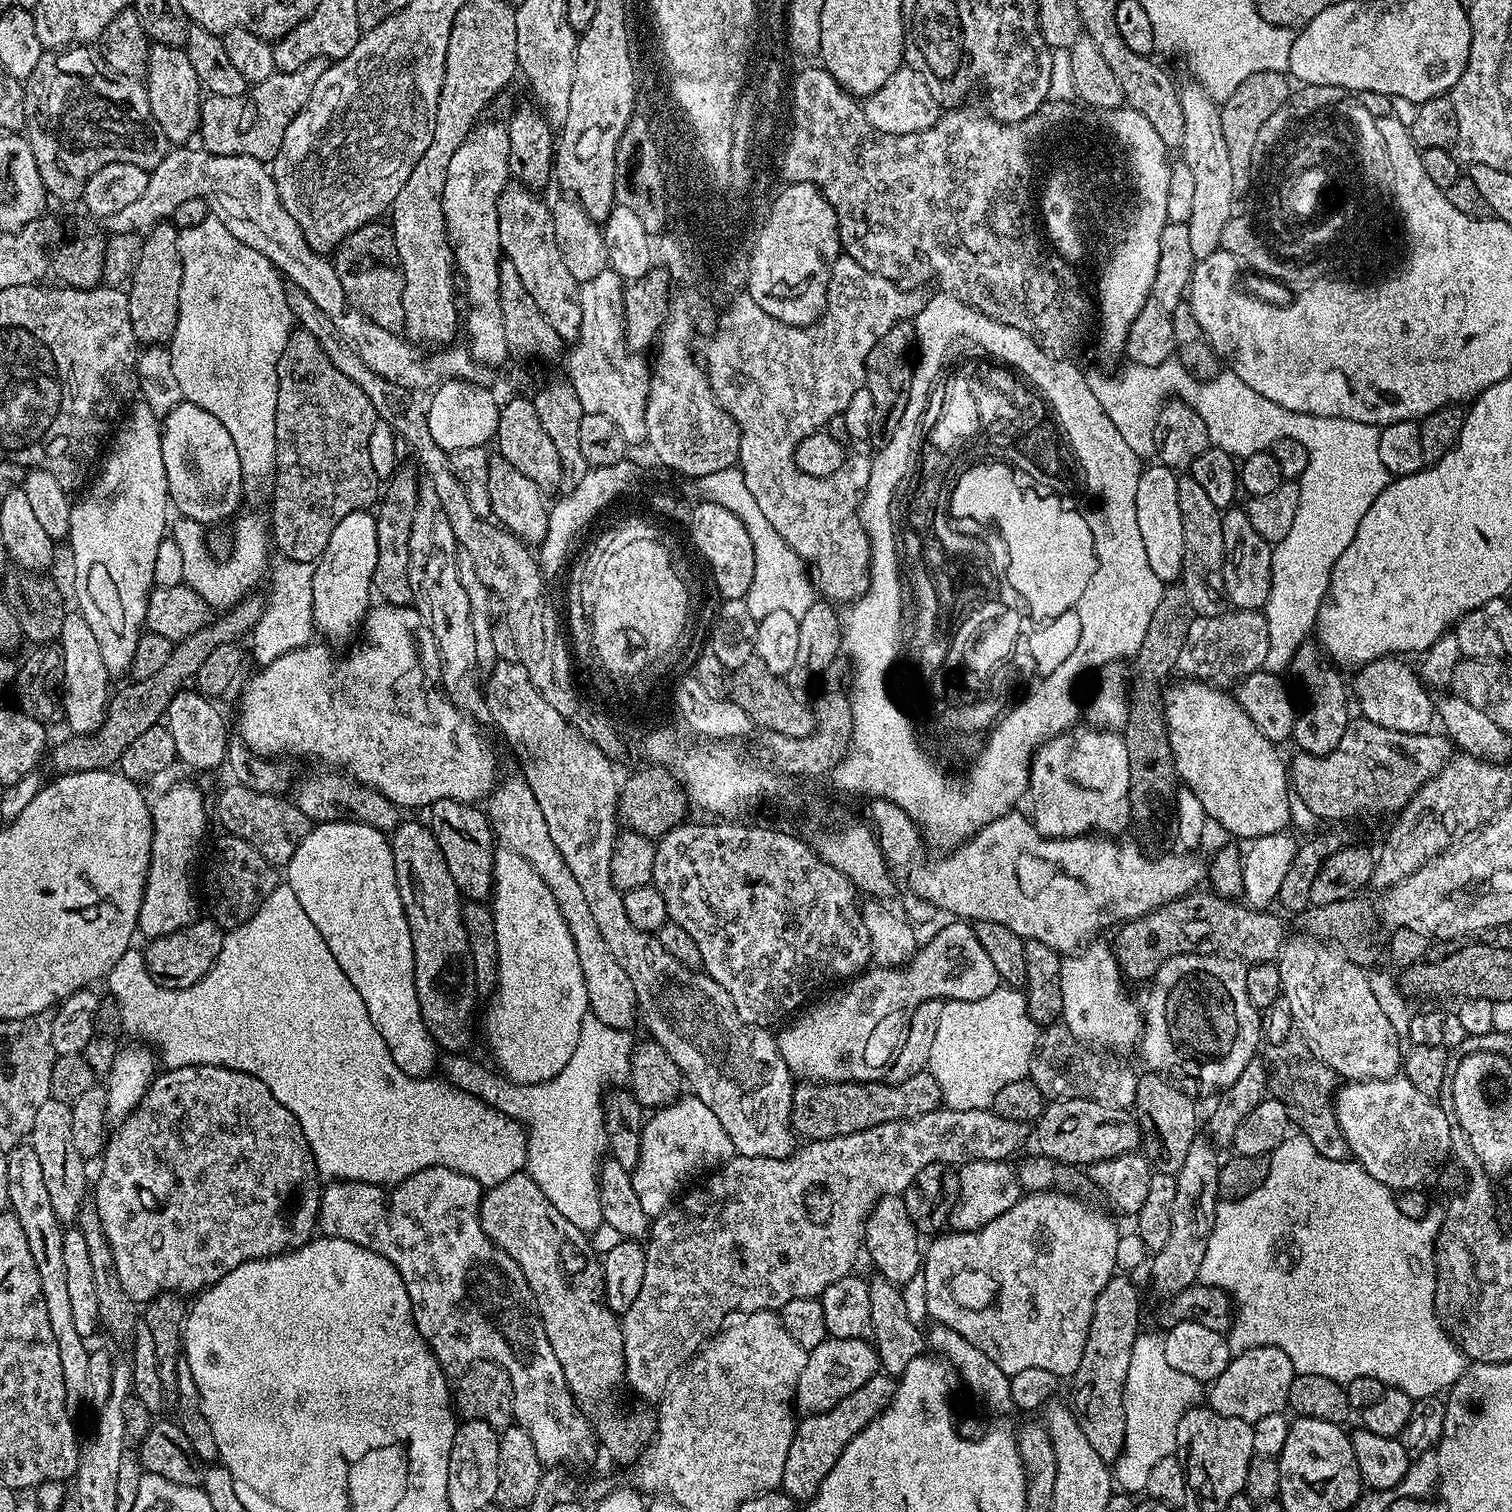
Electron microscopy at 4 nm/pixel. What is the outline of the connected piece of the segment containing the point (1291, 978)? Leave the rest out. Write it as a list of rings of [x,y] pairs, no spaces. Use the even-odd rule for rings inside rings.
[[[1307,934],[1289,935],[1285,939],[1283,946],[1278,953],[1278,963],[1280,966],[1280,991],[1282,993],[1283,1003],[1288,1003],[1286,1007],[1287,1015],[1290,1017],[1293,1025],[1298,1029],[1301,1036],[1310,1045],[1313,1052],[1320,1057],[1320,1061],[1326,1066],[1334,1069],[1337,1077],[1343,1078],[1345,1081],[1354,1080],[1385,1080],[1391,1076],[1397,1075],[1402,1068],[1402,1048],[1400,1052],[1400,1036],[1396,1033],[1396,1028],[1392,1025],[1390,1017],[1384,1013],[1384,1008],[1380,1005],[1380,1000],[1376,997],[1376,992],[1372,989],[1372,984],[1368,981],[1368,976],[1361,965],[1355,964],[1352,959],[1345,956],[1339,947],[1333,946],[1331,943],[1315,939]]]

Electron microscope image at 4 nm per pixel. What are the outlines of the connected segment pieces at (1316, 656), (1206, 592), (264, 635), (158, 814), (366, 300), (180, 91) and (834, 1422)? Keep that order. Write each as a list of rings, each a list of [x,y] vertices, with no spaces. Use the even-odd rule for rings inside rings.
[[[1311,643],[1301,644],[1292,655],[1290,672],[1308,687],[1309,708],[1304,708],[1301,712],[1299,709],[1295,713],[1290,740],[1291,743],[1297,744],[1295,747],[1299,751],[1321,756],[1330,754],[1330,750],[1338,746],[1342,734],[1346,734],[1346,726],[1350,719],[1347,708],[1348,700],[1350,704],[1350,692],[1349,689],[1348,692],[1344,689],[1344,680],[1340,677],[1341,669],[1329,663],[1325,653],[1315,643]]]
[[[1184,474],[1177,479],[1178,507],[1181,515],[1183,533],[1182,568],[1179,579],[1184,585],[1186,594],[1190,598],[1190,606],[1197,616],[1218,616],[1226,608],[1224,594],[1224,543],[1222,542],[1221,509],[1210,502],[1210,497],[1194,482],[1191,474]]]
[[[283,559],[281,563],[270,574],[272,576],[272,586],[270,588],[269,596],[266,596],[265,607],[262,618],[253,628],[250,634],[250,641],[252,640],[252,654],[257,665],[263,666],[270,662],[276,661],[282,654],[289,653],[290,650],[303,648],[315,637],[315,624],[313,622],[313,570],[315,563],[300,562]]]
[[[176,784],[154,800],[151,809],[150,866],[136,923],[139,935],[147,938],[174,934],[198,919],[196,896],[192,893],[192,863],[204,836],[204,796],[192,784]]]
[[[384,222],[363,224],[358,230],[350,233],[341,244],[336,245],[332,261],[339,281],[342,283],[342,288],[347,294],[348,304],[352,308],[358,309],[360,313],[366,314],[368,318],[376,322],[378,326],[382,326],[383,329],[401,333],[405,324],[405,314],[402,307],[404,275],[401,273],[398,246],[394,242],[391,227],[387,223],[380,223]]]
[[[158,43],[149,47],[146,87],[150,110],[154,110],[154,118],[158,118],[158,126],[162,126],[162,134],[166,134],[169,145],[187,145],[191,141],[188,139],[191,136],[193,139],[200,130],[202,89],[198,74],[194,74],[194,65],[190,63],[183,47],[175,48]]]
[[[887,1374],[871,1376],[854,1394],[846,1394],[830,1410],[805,1415],[796,1425],[796,1433],[790,1442],[790,1454],[786,1454],[786,1466],[782,1470],[782,1488],[793,1500],[807,1502],[816,1495],[826,1474],[838,1462],[842,1450],[864,1429],[881,1410],[890,1403],[896,1393],[897,1377]]]

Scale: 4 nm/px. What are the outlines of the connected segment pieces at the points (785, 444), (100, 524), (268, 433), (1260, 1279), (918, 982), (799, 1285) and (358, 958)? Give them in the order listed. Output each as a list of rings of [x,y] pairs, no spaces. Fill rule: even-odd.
[[[841,254],[836,257],[830,270],[828,305],[824,307],[824,315],[815,324],[808,324],[804,328],[783,324],[782,322],[778,322],[778,318],[772,318],[770,314],[766,314],[766,310],[762,310],[762,306],[758,306],[754,302],[754,298],[750,298],[746,294],[740,294],[732,300],[734,301],[733,304],[725,312],[723,309],[719,313],[718,323],[715,325],[714,331],[710,336],[712,337],[712,341],[709,342],[708,349],[704,352],[704,360],[702,356],[702,364],[706,369],[708,385],[712,388],[712,393],[715,394],[716,400],[722,406],[722,410],[726,410],[726,414],[730,414],[730,418],[734,418],[734,422],[740,431],[740,458],[738,467],[740,473],[744,475],[746,490],[750,490],[750,498],[754,498],[754,502],[758,502],[758,510],[762,510],[762,515],[766,517],[766,522],[770,522],[770,526],[774,526],[774,530],[782,536],[786,542],[786,546],[793,548],[801,560],[804,561],[805,565],[811,566],[810,579],[815,591],[829,602],[837,602],[836,600],[855,602],[864,596],[868,589],[872,551],[870,550],[870,541],[868,540],[867,532],[859,522],[859,506],[868,480],[870,480],[872,458],[869,453],[867,455],[852,455],[851,453],[845,457],[842,466],[838,466],[838,470],[834,470],[832,474],[826,475],[825,478],[814,478],[796,465],[796,444],[802,442],[802,438],[806,438],[810,433],[821,431],[821,429],[828,425],[830,418],[839,416],[846,410],[850,403],[850,398],[857,393],[859,388],[864,387],[864,378],[866,375],[864,367],[866,366],[866,358],[870,354],[870,350],[874,350],[874,342],[878,342],[878,338],[882,338],[882,334],[886,334],[886,330],[890,330],[898,322],[915,318],[924,309],[925,299],[926,296],[923,291],[900,288],[897,284],[890,282],[886,278],[878,278],[878,274],[870,274],[870,270],[858,266],[858,262],[854,262],[854,258]]]
[[[134,404],[131,405],[132,413],[123,417],[124,429],[111,437],[112,449],[108,457],[107,452],[103,457],[104,465],[103,460],[99,465],[100,477],[97,480],[95,477],[87,485],[83,493],[85,496],[73,503],[66,537],[66,544],[72,547],[72,568],[80,572],[81,576],[76,584],[76,600],[80,603],[78,611],[86,618],[86,626],[90,626],[90,631],[94,633],[102,662],[106,662],[106,670],[110,674],[127,673],[134,662],[138,642],[146,628],[144,619],[148,593],[154,587],[154,558],[158,554],[158,546],[166,538],[166,529],[170,524],[166,466],[162,466],[162,424],[148,404]]]
[[[209,214],[202,222],[198,222],[198,226],[183,229],[179,233],[179,238],[180,257],[182,258],[182,286],[178,290],[178,318],[170,341],[174,378],[176,384],[182,386],[184,400],[214,414],[214,418],[218,418],[218,422],[222,422],[222,426],[226,426],[230,438],[234,438],[234,447],[238,449],[238,462],[242,462],[245,485],[260,484],[267,476],[269,479],[276,471],[276,447],[274,446],[274,414],[278,402],[276,367],[278,366],[278,358],[282,354],[282,346],[286,346],[288,336],[294,331],[290,306],[286,306],[286,290],[284,289],[286,281],[281,276],[280,271],[267,258],[258,254],[258,250],[238,242],[238,238],[234,238],[234,234],[230,234],[230,230],[226,230],[226,226],[222,226],[222,222],[216,216]]]
[[[1289,1134],[1268,1156],[1268,1173],[1263,1184],[1259,1184],[1250,1194],[1217,1203],[1214,1226],[1210,1242],[1206,1242],[1206,1254],[1202,1258],[1198,1280],[1201,1284],[1227,1292],[1234,1305],[1232,1329],[1226,1334],[1229,1349],[1234,1354],[1245,1352],[1252,1347],[1274,1346],[1286,1350],[1293,1373],[1296,1374],[1322,1374],[1345,1386],[1354,1378],[1369,1376],[1378,1378],[1386,1386],[1400,1388],[1410,1394],[1413,1400],[1440,1396],[1445,1390],[1451,1389],[1466,1367],[1466,1357],[1459,1344],[1452,1339],[1436,1315],[1436,1266],[1440,1222],[1441,1217],[1435,1214],[1429,1214],[1423,1220],[1406,1218],[1406,1214],[1398,1210],[1393,1189],[1378,1182],[1378,1178],[1371,1176],[1355,1159],[1331,1160],[1314,1148],[1310,1138],[1303,1134]],[[1300,1248],[1304,1248],[1304,1264],[1300,1264]]]
[[[968,922],[948,923],[952,924],[938,929],[925,944],[923,941],[922,946],[917,947],[916,955],[906,966],[869,967],[855,978],[849,979],[845,988],[830,993],[813,1008],[805,1007],[795,1017],[797,1020],[793,1024],[785,1023],[776,1036],[776,1045],[793,1077],[805,1076],[808,1080],[848,1080],[844,1082],[880,1080],[902,1043],[902,1025],[907,1021],[911,1009],[926,1000],[977,1000],[986,998],[986,994],[994,994],[994,990],[1001,987],[1002,981],[998,970],[994,970],[994,965],[990,963],[986,950],[982,950],[982,942],[978,942],[975,927]]]
[[[941,1106],[930,1114],[922,1114],[921,1116],[915,1116],[909,1120],[899,1120],[898,1122],[882,1122],[882,1126],[870,1126],[866,1130],[858,1130],[858,1134],[835,1136],[829,1140],[813,1140],[805,1143],[803,1145],[805,1148],[797,1147],[790,1156],[771,1156],[770,1158],[750,1158],[749,1156],[739,1154],[733,1156],[728,1163],[722,1164],[715,1169],[707,1177],[709,1180],[705,1184],[700,1184],[697,1188],[689,1187],[667,1211],[655,1217],[649,1227],[649,1234],[645,1243],[647,1260],[642,1287],[638,1298],[634,1298],[634,1303],[630,1310],[624,1312],[621,1317],[624,1379],[627,1387],[629,1389],[632,1387],[644,1400],[659,1401],[669,1387],[668,1379],[672,1375],[675,1377],[681,1371],[679,1368],[683,1364],[685,1367],[692,1357],[704,1347],[705,1343],[725,1327],[726,1321],[724,1319],[731,1312],[747,1314],[749,1312],[779,1310],[786,1306],[786,1302],[790,1302],[794,1298],[819,1297],[832,1283],[846,1278],[853,1271],[852,1267],[856,1264],[856,1255],[861,1255],[864,1243],[864,1223],[868,1221],[868,1216],[872,1213],[872,1208],[876,1205],[876,1201],[881,1196],[899,1196],[904,1193],[910,1186],[910,1182],[914,1182],[914,1178],[918,1174],[918,1170],[922,1170],[922,1166],[930,1166],[931,1164],[961,1166],[975,1160],[1007,1161],[1009,1158],[1012,1158],[1012,1155],[1027,1140],[1029,1143],[1030,1128],[1025,1121],[1002,1118],[997,1112],[993,1112],[991,1108],[954,1110],[953,1108]]]
[[[342,819],[317,823],[315,826],[309,827],[306,838],[302,838],[302,842],[298,842],[298,850],[294,850],[290,862],[286,865],[286,872],[288,872],[286,883],[294,890],[298,902],[302,902],[302,910],[306,910],[306,918],[310,918],[310,922],[314,922],[314,926],[322,934],[330,954],[334,954],[338,966],[342,966],[342,974],[346,974],[346,978],[350,978],[350,986],[354,986],[354,990],[358,990],[358,994],[362,994],[362,1002],[366,1002],[366,1014],[370,1014],[370,1022],[374,1022],[374,1030],[378,1030],[378,1034],[382,1034],[382,1038],[394,1058],[394,1066],[398,1066],[398,1070],[402,1070],[408,1076],[431,1077],[435,1073],[432,1071],[436,1068],[438,1045],[428,1035],[428,1027],[422,1018],[422,1010],[418,1006],[418,994],[414,982],[414,946],[410,938],[410,926],[404,913],[398,882],[394,874],[394,854],[389,837],[380,829],[369,824],[358,824],[355,820]]]

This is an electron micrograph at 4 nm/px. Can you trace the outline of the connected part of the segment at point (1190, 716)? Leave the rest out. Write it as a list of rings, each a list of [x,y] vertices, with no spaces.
[[[1184,678],[1181,681],[1181,684],[1176,684],[1173,688],[1165,687],[1163,689],[1162,707],[1164,710],[1164,721],[1168,727],[1168,741],[1170,742],[1170,750],[1172,751],[1172,761],[1176,763],[1176,775],[1182,781],[1183,787],[1192,790],[1195,797],[1202,802],[1202,809],[1205,810],[1207,819],[1213,825],[1214,823],[1221,824],[1232,836],[1255,838],[1257,836],[1285,831],[1290,824],[1290,815],[1288,812],[1290,772],[1286,767],[1286,760],[1280,757],[1281,749],[1273,744],[1271,740],[1267,740],[1262,734],[1262,730],[1258,730],[1258,726],[1254,726],[1250,714],[1246,714],[1246,710],[1242,710],[1242,706],[1237,702],[1235,695],[1231,691],[1223,692],[1220,688],[1211,688],[1213,686],[1211,683],[1199,678]]]

